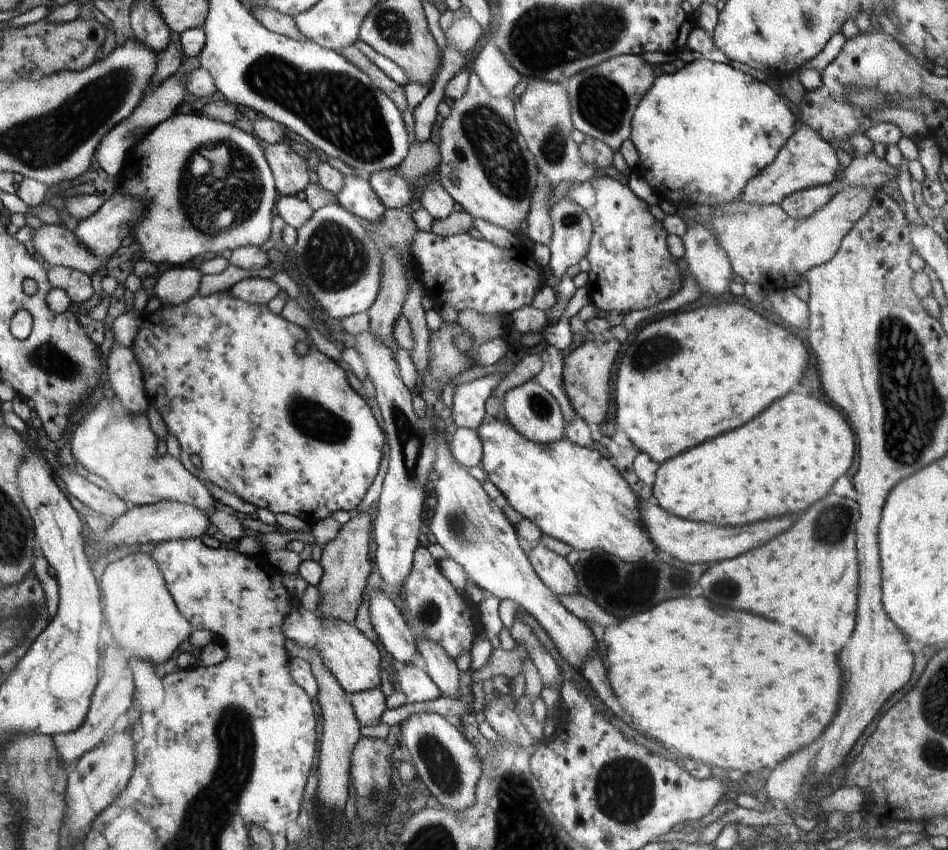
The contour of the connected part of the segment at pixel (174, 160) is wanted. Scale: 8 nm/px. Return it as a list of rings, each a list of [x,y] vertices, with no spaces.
[[[194,112],[194,114],[178,113],[168,118],[164,122],[155,126],[149,133],[144,135],[136,144],[132,144],[126,151],[124,164],[122,165],[119,183],[115,188],[115,192],[124,192],[124,194],[132,194],[134,198],[138,198],[144,206],[144,216],[138,218],[136,226],[134,226],[137,240],[140,242],[141,250],[135,256],[135,259],[150,260],[157,266],[162,264],[170,264],[170,266],[189,266],[194,258],[204,256],[204,254],[222,254],[226,250],[236,250],[240,246],[262,246],[272,236],[272,208],[278,199],[277,190],[275,188],[275,180],[264,156],[264,150],[258,145],[259,141],[246,131],[238,128],[230,123],[220,122],[204,116],[203,113]]]

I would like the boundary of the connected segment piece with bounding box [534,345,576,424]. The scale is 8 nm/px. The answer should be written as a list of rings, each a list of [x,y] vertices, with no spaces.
[[[548,345],[540,354],[542,359],[542,370],[534,380],[554,396],[558,402],[565,424],[572,422],[576,416],[568,396],[564,390],[563,360],[561,352],[554,345]]]

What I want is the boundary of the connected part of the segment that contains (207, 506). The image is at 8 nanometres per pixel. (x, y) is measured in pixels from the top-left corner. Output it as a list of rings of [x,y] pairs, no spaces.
[[[114,396],[110,402],[102,398],[96,406],[89,407],[77,421],[70,438],[70,452],[72,462],[78,462],[80,467],[88,470],[92,474],[97,474],[104,478],[118,498],[122,498],[130,506],[146,506],[160,501],[178,501],[190,506],[196,506],[204,510],[207,515],[215,511],[214,498],[210,490],[197,476],[192,476],[180,459],[173,458],[169,453],[158,454],[158,439],[152,432],[150,422],[145,414],[130,414],[122,402]]]

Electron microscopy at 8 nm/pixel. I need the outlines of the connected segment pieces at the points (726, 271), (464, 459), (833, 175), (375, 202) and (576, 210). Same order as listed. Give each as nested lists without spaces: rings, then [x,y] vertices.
[[[694,223],[682,236],[687,268],[693,274],[701,291],[709,293],[713,299],[730,291],[734,272],[732,264],[718,246],[718,238],[712,230]]]
[[[474,427],[457,428],[452,436],[451,451],[454,460],[469,469],[471,466],[480,466],[483,457],[482,442]]]
[[[800,118],[797,121],[798,130],[786,140],[786,144],[780,148],[774,162],[748,180],[744,192],[738,198],[739,202],[756,204],[756,206],[779,205],[793,192],[829,185],[838,178],[840,164],[834,146],[824,138],[820,138],[820,134],[814,132],[808,124],[804,124]]]
[[[345,177],[337,200],[348,212],[374,224],[378,224],[384,218],[384,212],[388,210],[364,177]]]
[[[566,194],[558,203],[550,208],[553,235],[549,248],[553,253],[553,268],[556,282],[572,264],[578,264],[590,250],[590,240],[594,236],[590,216],[582,206],[572,202]]]

